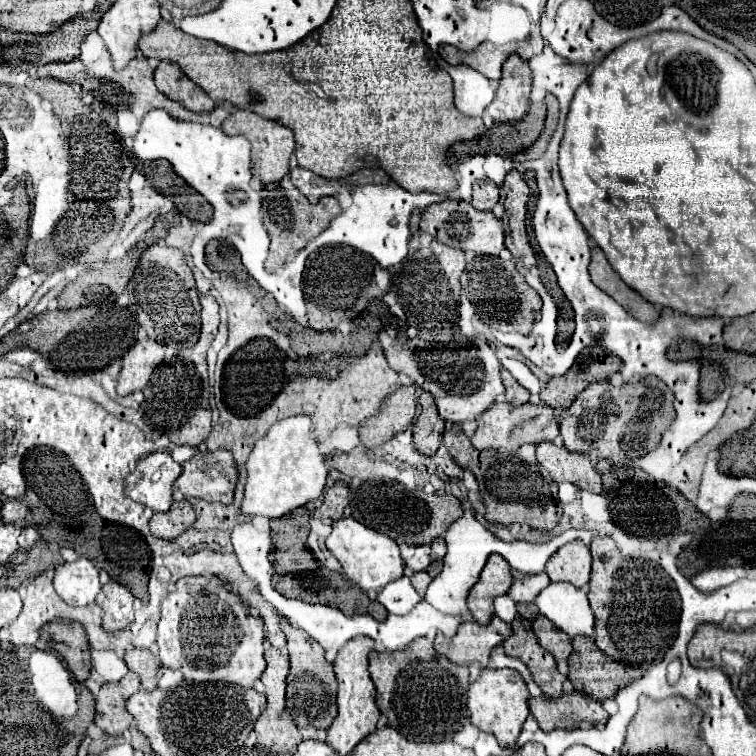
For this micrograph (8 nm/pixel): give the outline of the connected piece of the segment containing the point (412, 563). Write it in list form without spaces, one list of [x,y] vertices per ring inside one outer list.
[[[430,545],[416,547],[416,553],[406,561],[412,571],[424,571],[430,565]]]

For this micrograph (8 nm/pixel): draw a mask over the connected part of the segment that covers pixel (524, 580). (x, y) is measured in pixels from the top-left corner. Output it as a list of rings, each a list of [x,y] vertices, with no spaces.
[[[546,573],[524,575],[524,577],[520,577],[520,579],[514,579],[514,583],[512,583],[508,595],[510,595],[516,603],[518,603],[518,601],[528,603],[528,601],[534,601],[536,595],[538,595],[544,587],[548,587],[548,583],[550,583],[550,579],[548,579]]]

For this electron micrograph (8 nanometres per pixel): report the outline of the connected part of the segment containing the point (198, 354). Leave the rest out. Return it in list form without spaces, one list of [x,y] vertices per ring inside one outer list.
[[[200,295],[202,303],[202,333],[194,347],[178,353],[174,361],[162,363],[154,369],[150,383],[144,389],[142,415],[144,423],[152,429],[164,433],[176,445],[190,445],[198,449],[210,435],[210,403],[208,403],[208,369],[206,369],[206,351],[212,345],[218,331],[218,303],[210,295]]]

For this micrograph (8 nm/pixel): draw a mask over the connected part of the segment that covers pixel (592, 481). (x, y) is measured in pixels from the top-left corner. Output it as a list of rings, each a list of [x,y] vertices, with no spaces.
[[[544,441],[536,445],[536,459],[554,481],[570,481],[586,491],[602,491],[602,479],[584,453],[572,453],[562,445]]]

